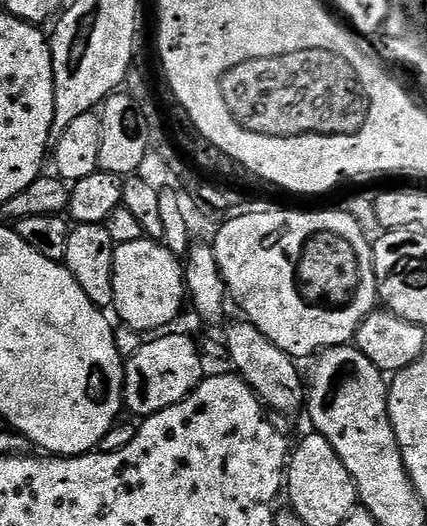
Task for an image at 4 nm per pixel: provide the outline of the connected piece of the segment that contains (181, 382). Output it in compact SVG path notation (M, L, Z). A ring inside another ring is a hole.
M170 332L148 339L137 350L137 354L126 357L123 369L123 406L128 413L131 411L138 418L152 416L181 402L205 378L203 356L198 346L187 336Z

